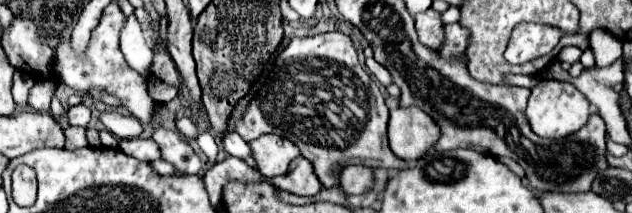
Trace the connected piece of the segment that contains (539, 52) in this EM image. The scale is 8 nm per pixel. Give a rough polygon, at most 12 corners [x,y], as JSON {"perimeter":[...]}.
{"perimeter":[[518,23],[504,57],[514,65],[550,53],[562,29]]}

